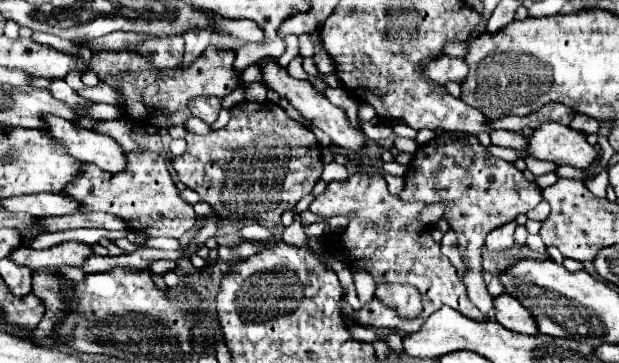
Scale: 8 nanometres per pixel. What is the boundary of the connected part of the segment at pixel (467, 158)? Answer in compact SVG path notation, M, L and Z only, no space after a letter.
M443 134L435 136L425 146L419 146L407 166L405 190L399 196L405 202L447 202L449 210L445 216L451 222L451 228L457 232L457 242L469 268L463 278L467 296L483 314L493 312L493 298L489 296L481 276L481 246L485 244L487 232L503 226L517 214L527 214L533 210L541 200L541 188L535 182L529 182L511 162L491 156L475 136Z

